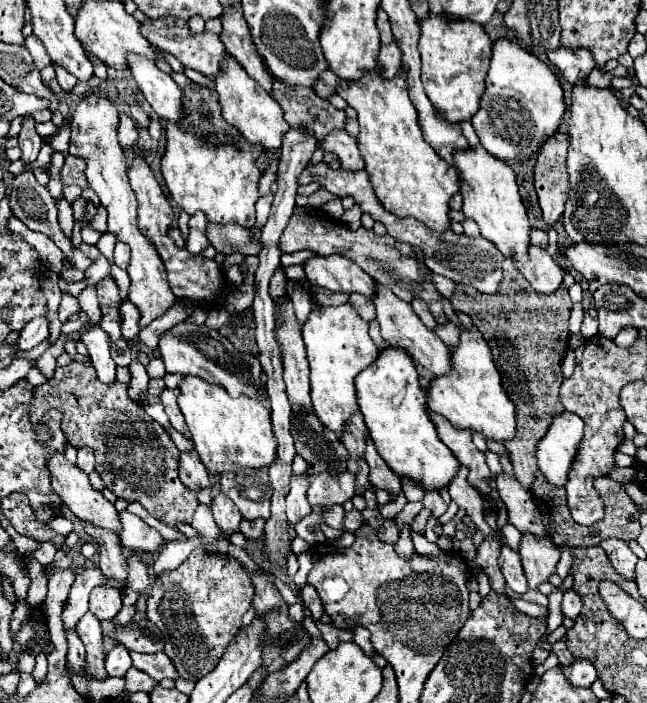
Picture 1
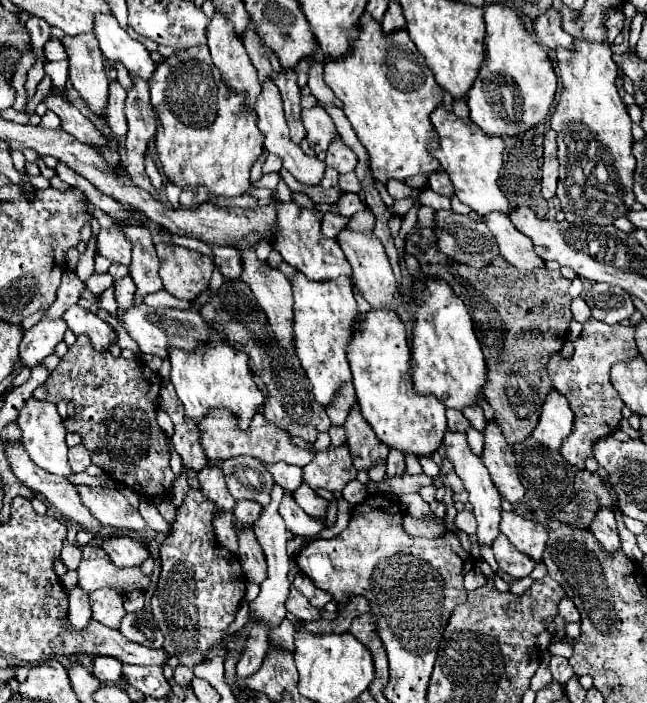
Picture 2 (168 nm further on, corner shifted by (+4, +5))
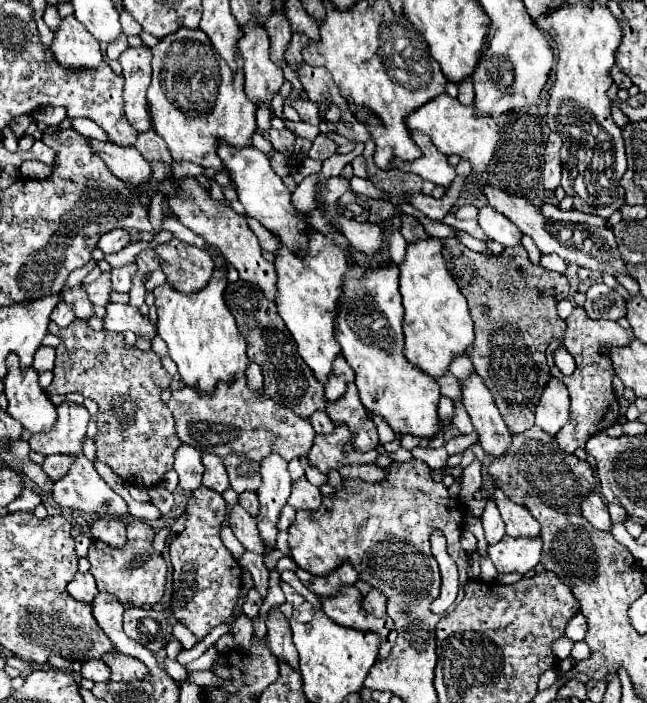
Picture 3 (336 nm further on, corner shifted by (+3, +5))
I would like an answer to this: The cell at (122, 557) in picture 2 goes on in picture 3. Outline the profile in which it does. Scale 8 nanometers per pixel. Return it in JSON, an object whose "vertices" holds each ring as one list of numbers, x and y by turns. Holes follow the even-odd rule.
{"vertices":[[95,517,91,521,91,535,113,547,125,545,125,523,115,517]]}

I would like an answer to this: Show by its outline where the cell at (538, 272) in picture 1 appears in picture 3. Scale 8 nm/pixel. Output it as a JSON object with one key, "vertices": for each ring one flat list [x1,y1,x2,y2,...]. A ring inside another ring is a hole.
{"vertices":[[485,205,479,209,479,225,489,235,489,239,501,243,503,247,515,247,521,241,521,231,505,215]]}

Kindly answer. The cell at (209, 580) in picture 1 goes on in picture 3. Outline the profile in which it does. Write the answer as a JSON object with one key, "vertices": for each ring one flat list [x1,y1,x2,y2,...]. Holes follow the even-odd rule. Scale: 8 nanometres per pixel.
{"vertices":[[201,485,189,495,185,531,175,535,169,545,175,579,171,609,175,619,191,629,199,639,203,639,213,627,221,625,233,613,241,591,241,567,219,537,225,515,227,507,221,493]]}

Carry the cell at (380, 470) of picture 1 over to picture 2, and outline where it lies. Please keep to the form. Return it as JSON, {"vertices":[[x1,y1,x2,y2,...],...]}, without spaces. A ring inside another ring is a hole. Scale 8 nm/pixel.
{"vertices":[[358,405,352,407,352,413,348,415,344,429,348,435,348,447,352,451,352,461,356,469,368,471,370,467,386,463,388,449,384,449,384,445,376,441,376,435,372,433,372,427,360,415]]}

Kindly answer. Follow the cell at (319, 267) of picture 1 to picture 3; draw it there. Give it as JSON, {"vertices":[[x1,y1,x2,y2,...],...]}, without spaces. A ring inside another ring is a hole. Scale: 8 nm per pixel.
{"vertices":[[219,139,217,141,217,155,221,157,223,161,223,167,225,171,229,173,233,185,235,185,235,191,239,195,239,201,243,203,247,215,259,219,269,231,277,233,279,241,289,245,289,249,293,251,303,251,305,249,305,229,309,227,303,219,295,217,293,215,293,205,291,205,291,193,289,189,283,185,281,177,271,169,269,165,269,159,265,153,253,149,253,147,233,147,229,145,227,141]]}

